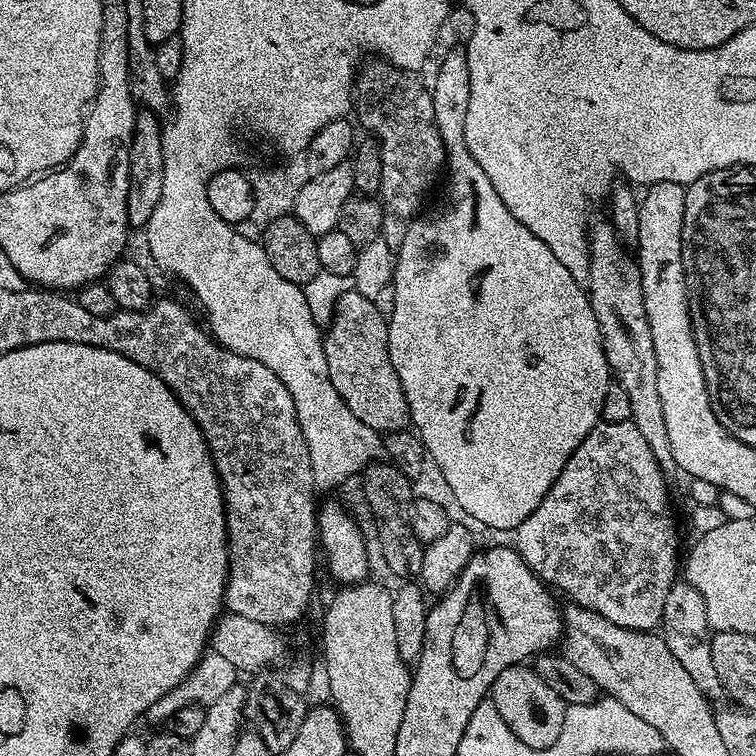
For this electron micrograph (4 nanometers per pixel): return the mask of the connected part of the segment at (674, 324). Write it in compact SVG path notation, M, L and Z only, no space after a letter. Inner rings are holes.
M664 184L650 191L638 204L640 213L636 248L638 260L644 264L640 269L640 281L642 290L648 288L648 304L656 304L656 308L660 308L660 312L652 316L652 320L656 320L656 337L653 340L654 359L658 362L658 398L662 398L661 413L666 422L675 467L697 476L697 481L707 482L711 487L735 492L738 488L735 472L743 466L744 456L739 450L726 451L725 429L712 429L714 418L705 415L702 410L710 387L704 381L701 349L689 337L690 326L686 326L685 319L688 311L684 304L676 304L676 312L664 312L664 304L668 304L676 292L683 296L682 274L679 272L681 195L681 189ZM708 471L712 474L708 475Z

